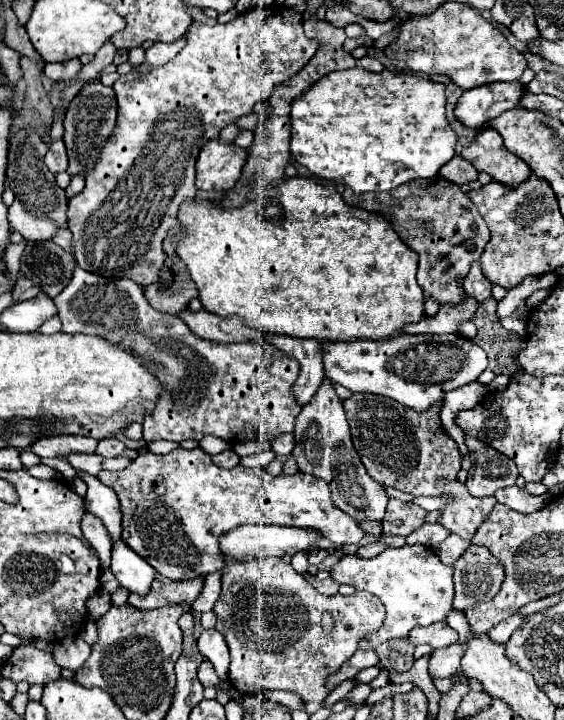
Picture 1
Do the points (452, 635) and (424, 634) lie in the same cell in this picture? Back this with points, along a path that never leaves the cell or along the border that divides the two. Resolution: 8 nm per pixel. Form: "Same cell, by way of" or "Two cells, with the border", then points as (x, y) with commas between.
Same cell, by way of (438, 635)

